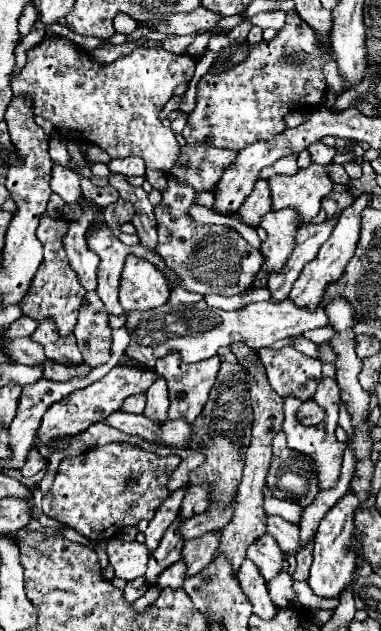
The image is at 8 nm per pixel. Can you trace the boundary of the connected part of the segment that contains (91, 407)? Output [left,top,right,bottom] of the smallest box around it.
[38,366,156,444]

